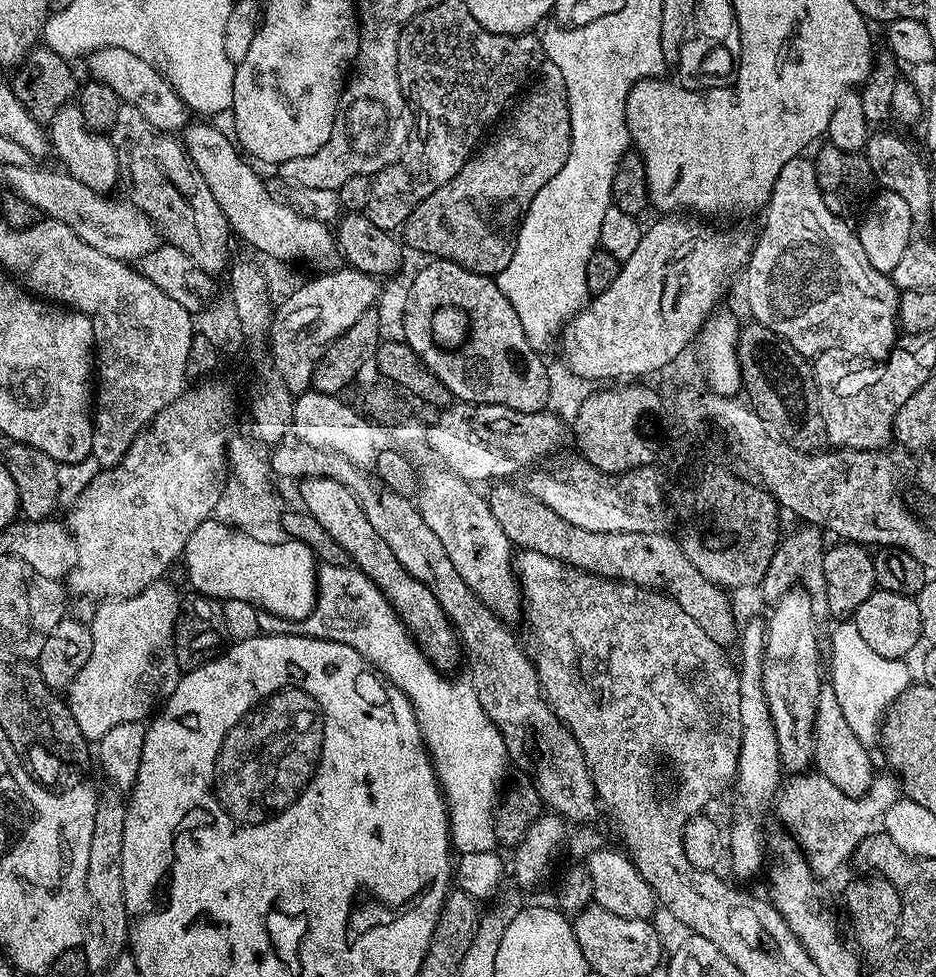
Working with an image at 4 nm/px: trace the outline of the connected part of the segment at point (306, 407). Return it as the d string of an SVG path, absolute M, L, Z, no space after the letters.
M305 390L293 402L292 429L296 440L306 442L327 452L342 454L358 466L371 469L376 463L376 455L381 447L380 432L360 412L355 412L339 395Z

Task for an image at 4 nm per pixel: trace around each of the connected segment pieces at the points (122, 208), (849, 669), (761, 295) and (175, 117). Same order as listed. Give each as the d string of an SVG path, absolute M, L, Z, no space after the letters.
M3 165L4 180L15 196L26 198L45 217L65 224L76 240L102 250L115 260L125 262L139 261L140 257L150 254L158 246L158 229L151 218L135 204L124 200L111 200L111 195L90 190L83 182L78 182L70 173L63 170L55 172L52 168L39 166Z
M840 622L832 632L832 677L830 683L838 698L838 706L842 706L842 714L846 722L850 722L850 730L858 734L865 742L872 742L879 737L880 721L887 714L888 708L913 683L912 672L904 660L882 658L869 646L862 634L858 634L858 626L854 622Z
M804 154L795 156L786 162L786 166L782 166L778 182L774 182L774 190L763 209L764 229L760 237L755 237L752 255L743 273L751 319L774 330L774 334L790 342L790 346L794 346L794 350L803 356L815 358L824 352L831 352L879 362L898 343L900 292L893 284L891 275L879 272L870 264L857 236L857 229L851 228L845 217L835 216L830 206L822 202L815 163L806 157Z
M116 48L94 49L86 56L86 61L88 76L93 81L110 86L121 102L138 106L139 112L146 114L146 118L150 118L150 123L158 126L158 130L176 134L189 123L190 109L176 92L175 86L155 64L128 50Z

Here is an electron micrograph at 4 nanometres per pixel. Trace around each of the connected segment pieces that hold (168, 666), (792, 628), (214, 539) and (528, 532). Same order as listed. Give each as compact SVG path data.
M161 578L138 594L121 600L104 600L97 603L100 605L96 608L92 653L86 666L78 670L78 674L66 689L66 703L70 714L74 714L78 730L82 730L89 742L99 742L114 726L151 717L180 681L182 669L178 666L174 654L174 626L180 613L181 597L176 596L175 586L167 584L166 581L167 579Z
M803 590L785 593L768 616L768 634L762 670L762 686L773 722L781 765L788 771L805 771L815 753L817 700L820 693L820 648L816 636L816 615L810 597Z
M209 518L190 534L184 547L182 563L188 570L193 593L210 596L217 601L241 600L255 604L257 609L274 614L283 620L305 620L316 608L316 573L318 559L306 544L288 539L280 545L267 545L255 541L249 534L226 525L220 518Z
M516 482L493 483L492 493L487 493L486 499L494 518L498 518L498 526L506 530L506 538L517 549L534 550L538 554L546 554L546 558L554 558L563 564L601 576L624 578L627 577L627 572L633 571L631 583L653 590L667 589L672 576L668 572L660 573L658 569L652 568L650 549L644 548L640 552L638 545L628 544L630 540L627 535L607 536L590 530L578 530L578 526L570 526L566 518L558 518L550 506L538 502L538 498L534 498L534 494L530 494L519 483L512 483Z

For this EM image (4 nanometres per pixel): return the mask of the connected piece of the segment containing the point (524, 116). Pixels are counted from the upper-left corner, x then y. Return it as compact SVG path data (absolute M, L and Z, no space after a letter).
M541 63L538 79L519 100L520 105L511 109L508 125L488 145L485 143L469 156L462 170L446 186L438 186L430 198L422 198L414 206L402 229L405 245L408 243L416 252L425 252L428 258L453 260L483 276L495 278L510 266L524 213L530 202L534 202L534 194L566 166L572 137L566 78L562 78L558 66Z

